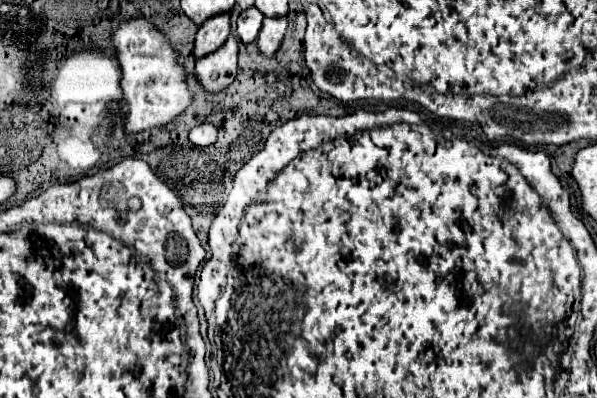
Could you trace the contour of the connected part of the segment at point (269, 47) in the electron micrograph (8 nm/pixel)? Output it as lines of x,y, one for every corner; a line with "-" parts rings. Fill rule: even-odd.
265,18
263,28
257,38
257,46
263,56
273,56
285,36
287,18

